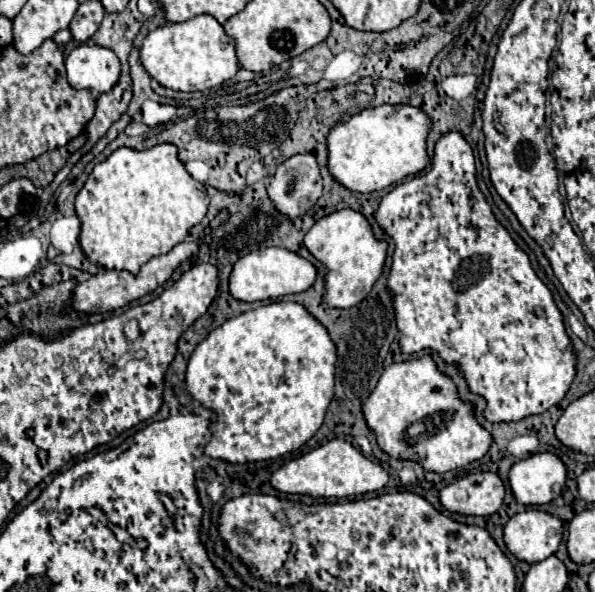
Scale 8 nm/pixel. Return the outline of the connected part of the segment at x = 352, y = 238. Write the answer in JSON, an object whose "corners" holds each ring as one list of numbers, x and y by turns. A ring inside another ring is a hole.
{"corners":[[345,208,317,220,303,240,305,248,327,268,323,300,329,308,351,308,359,304,383,272,387,242,375,240,363,214]]}

